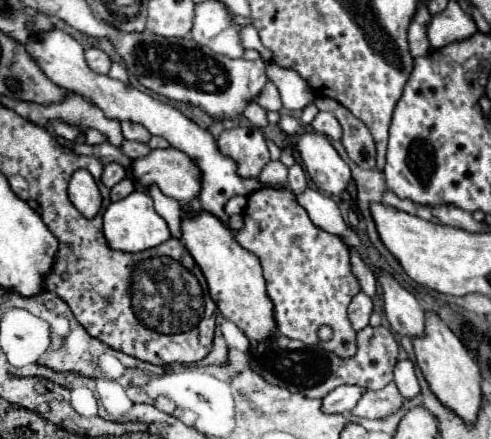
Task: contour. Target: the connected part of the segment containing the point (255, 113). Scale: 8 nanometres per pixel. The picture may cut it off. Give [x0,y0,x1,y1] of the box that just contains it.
[245,104,269,128]

